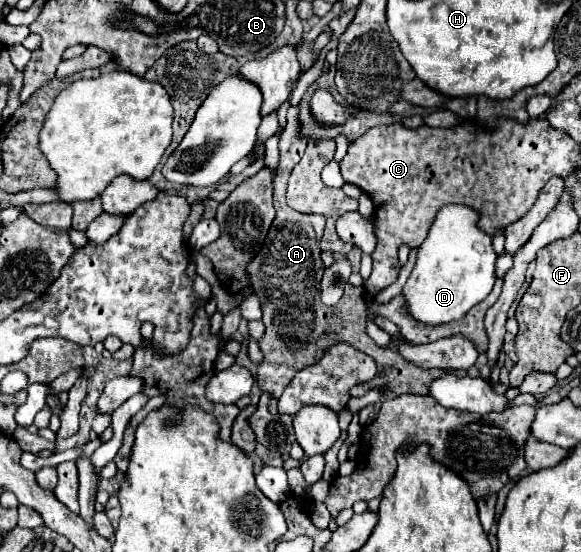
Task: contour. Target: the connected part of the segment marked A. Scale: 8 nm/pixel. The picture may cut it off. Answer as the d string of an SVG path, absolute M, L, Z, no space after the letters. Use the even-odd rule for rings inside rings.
M291 106L287 110L287 126L279 140L281 160L277 170L273 172L273 206L277 216L271 224L271 230L263 242L259 254L247 264L247 278L261 300L263 308L263 324L265 336L259 340L263 362L257 366L257 382L261 390L273 392L275 398L283 392L283 388L291 382L291 378L303 368L317 364L325 350L337 342L349 342L355 348L363 348L377 362L377 378L385 378L385 382L375 382L375 386L385 386L385 398L395 398L403 392L411 394L429 394L427 386L443 370L425 370L415 364L405 362L397 352L389 348L377 346L365 332L365 290L361 286L347 284L345 294L337 306L325 306L319 300L319 274L317 264L321 258L321 236L325 230L325 218L317 214L301 214L291 210L285 204L287 180L293 166L301 160L307 148L305 136L301 134L299 122L299 106ZM265 294L283 294L281 298L271 298Z

